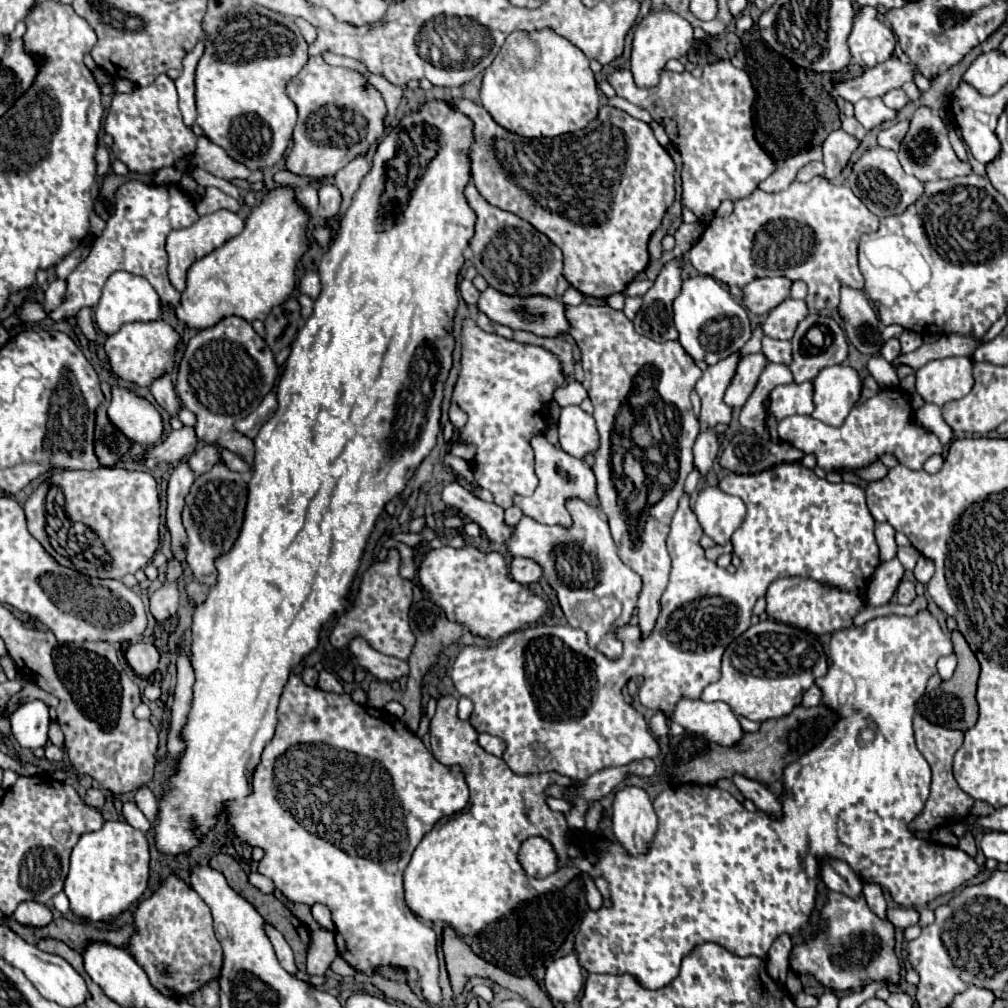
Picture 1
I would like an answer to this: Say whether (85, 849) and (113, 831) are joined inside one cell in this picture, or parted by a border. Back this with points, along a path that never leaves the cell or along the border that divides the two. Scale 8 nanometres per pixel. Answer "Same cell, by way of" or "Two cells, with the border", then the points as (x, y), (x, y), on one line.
Same cell, by way of (100, 837)

